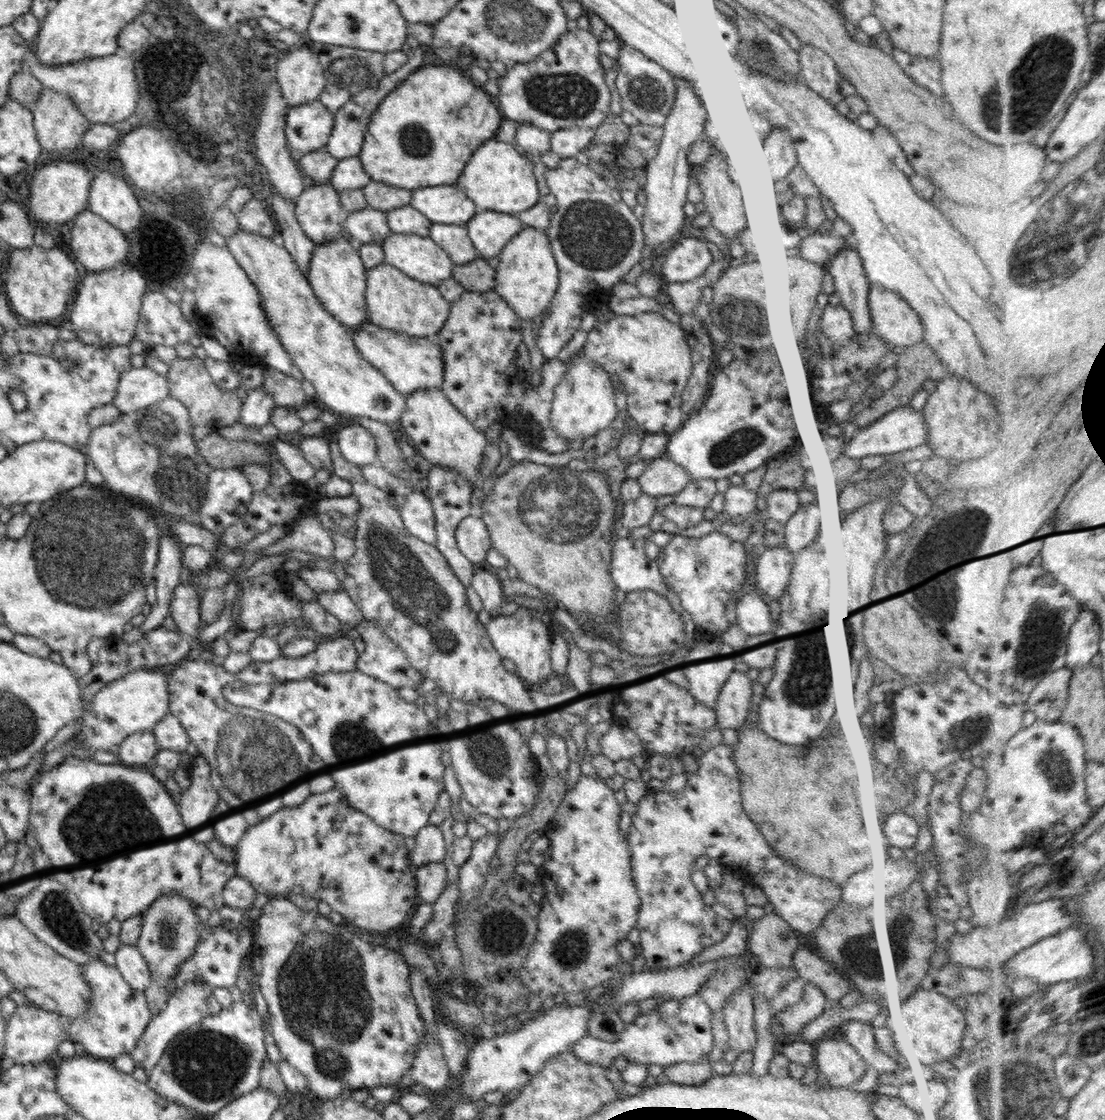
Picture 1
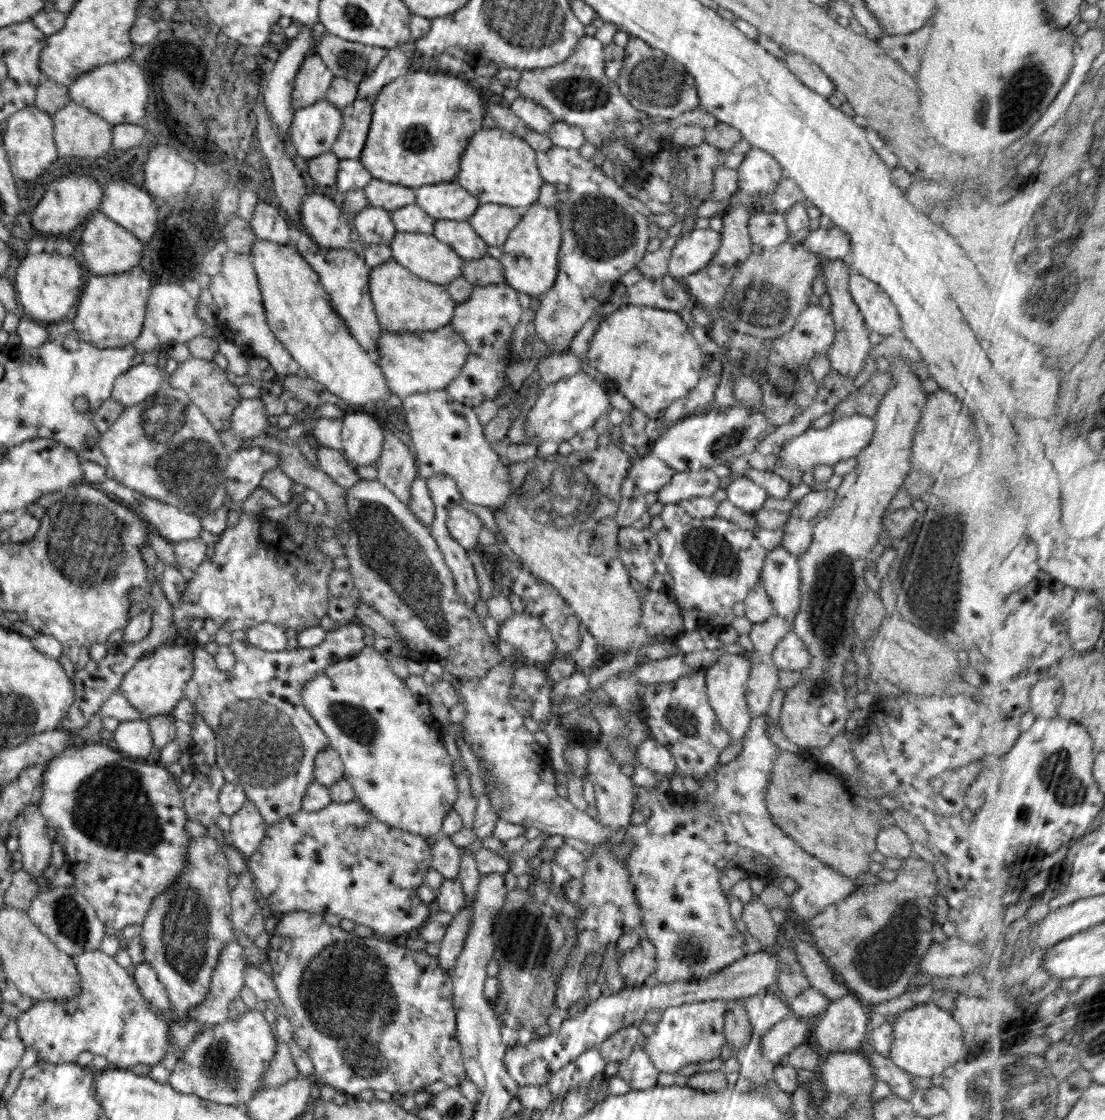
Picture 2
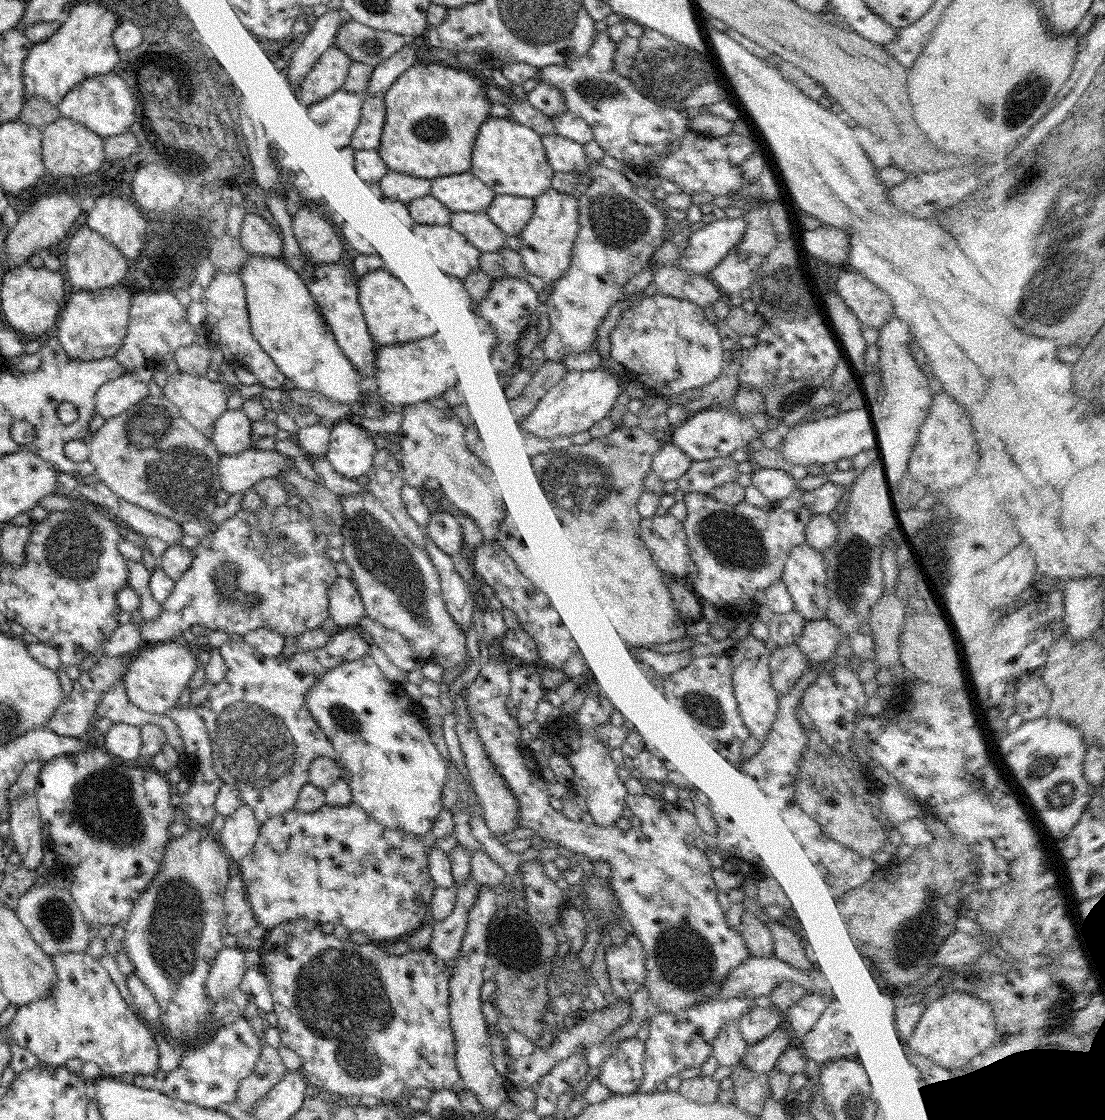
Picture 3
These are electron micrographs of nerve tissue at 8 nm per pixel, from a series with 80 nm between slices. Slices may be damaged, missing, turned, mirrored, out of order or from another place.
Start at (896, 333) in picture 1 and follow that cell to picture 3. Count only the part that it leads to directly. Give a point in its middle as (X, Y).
(874, 308)

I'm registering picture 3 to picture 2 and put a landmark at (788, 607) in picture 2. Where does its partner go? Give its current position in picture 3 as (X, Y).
(810, 595)

